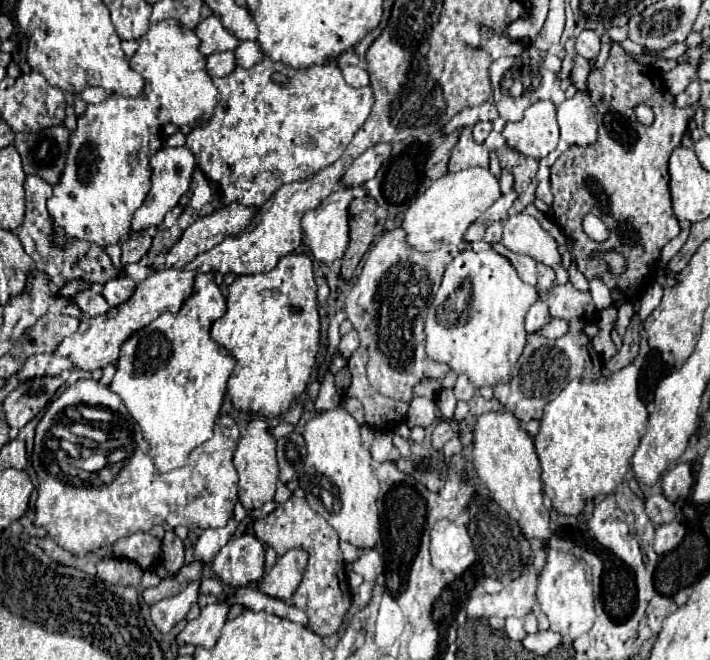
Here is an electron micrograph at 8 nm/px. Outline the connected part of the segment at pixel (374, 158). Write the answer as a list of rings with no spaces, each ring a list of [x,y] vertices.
[[[377,143],[375,147],[367,149],[363,155],[359,155],[351,167],[343,175],[343,183],[347,187],[359,187],[365,181],[373,179],[377,175],[377,169],[391,159],[392,146],[389,143]]]

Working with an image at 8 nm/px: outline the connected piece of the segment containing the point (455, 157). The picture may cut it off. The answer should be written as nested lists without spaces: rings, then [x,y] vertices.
[[[463,127],[457,145],[453,147],[449,171],[463,171],[469,167],[487,167],[489,165],[489,151],[485,145],[473,141],[471,127]]]

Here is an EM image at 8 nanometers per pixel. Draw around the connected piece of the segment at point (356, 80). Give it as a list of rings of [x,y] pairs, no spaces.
[[[343,67],[343,77],[351,87],[363,87],[369,85],[369,73],[361,67]]]

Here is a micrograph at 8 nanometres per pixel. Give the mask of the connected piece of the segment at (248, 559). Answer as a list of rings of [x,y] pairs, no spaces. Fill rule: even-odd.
[[[253,535],[231,537],[213,559],[215,575],[231,587],[257,583],[265,573],[265,549]]]

